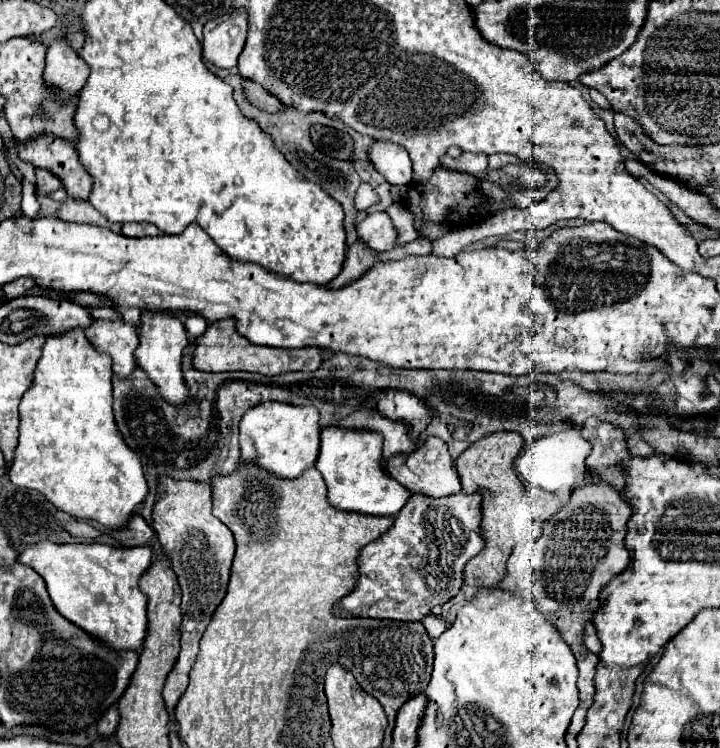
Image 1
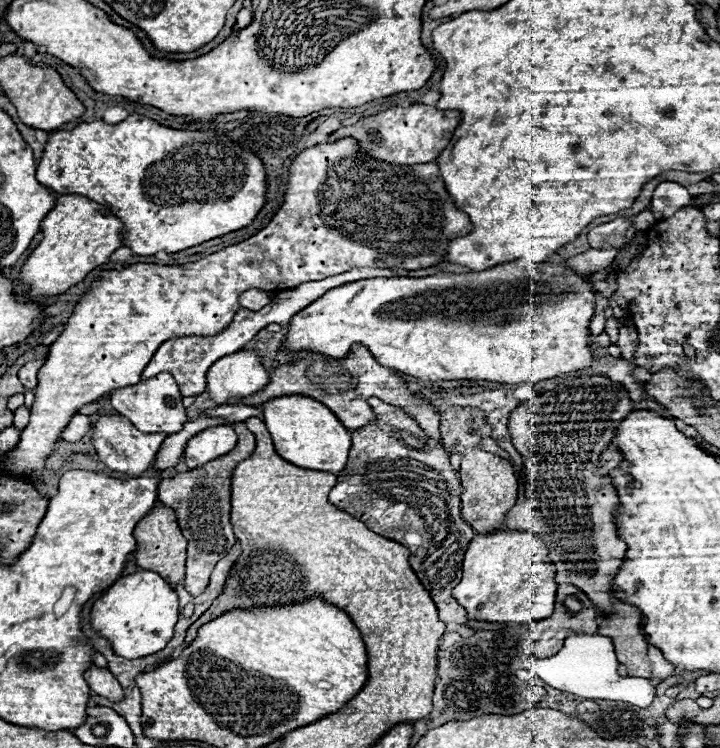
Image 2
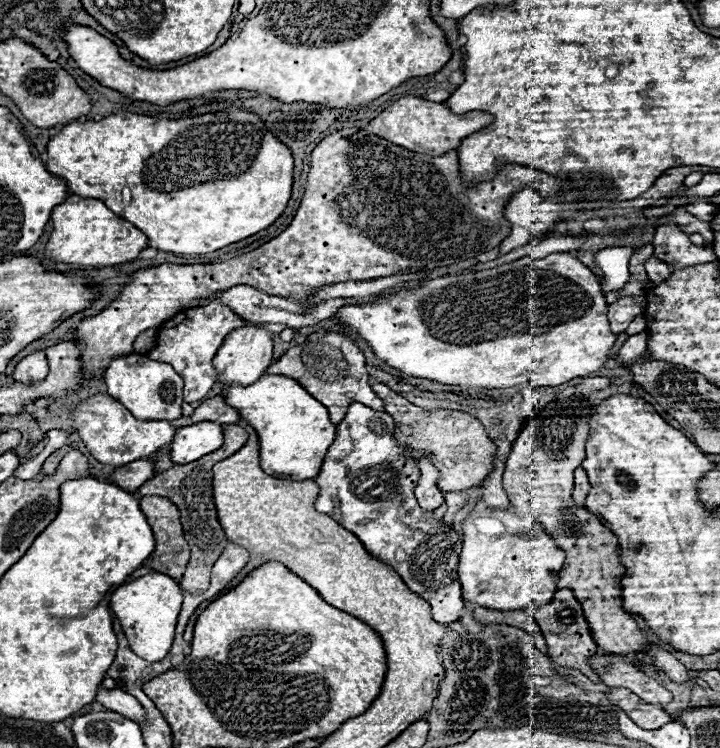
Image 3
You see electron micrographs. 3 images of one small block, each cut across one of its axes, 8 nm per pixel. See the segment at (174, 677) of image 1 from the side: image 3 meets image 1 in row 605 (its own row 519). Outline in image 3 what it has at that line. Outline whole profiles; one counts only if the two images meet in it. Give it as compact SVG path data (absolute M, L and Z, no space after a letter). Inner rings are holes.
M226 424L224 426L224 448L218 448L216 452L192 462L192 464L184 464L184 466L172 466L166 472L158 472L152 480L144 482L138 490L140 496L164 496L168 500L172 500L180 514L182 514L182 526L186 532L186 542L190 546L190 562L188 568L180 580L182 590L190 592L190 594L198 594L206 592L208 584L210 584L210 570L214 566L214 562L218 560L220 552L224 550L224 546L228 544L226 532L224 528L218 524L218 512L214 506L214 490L212 490L212 466L224 458L230 458L232 454L236 454L236 450L240 450L248 440L248 434L242 426L238 424Z

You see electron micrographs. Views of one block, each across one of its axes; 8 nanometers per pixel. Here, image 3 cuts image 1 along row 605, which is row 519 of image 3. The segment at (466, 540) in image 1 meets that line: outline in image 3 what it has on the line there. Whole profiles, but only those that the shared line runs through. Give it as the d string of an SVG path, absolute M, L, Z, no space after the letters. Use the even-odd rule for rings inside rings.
M354 402L350 404L344 420L336 426L336 440L332 442L326 460L322 464L322 470L316 476L316 482L320 486L316 510L330 514L336 522L354 532L364 542L364 546L372 556L388 562L412 592L430 602L432 618L436 622L450 624L456 622L464 610L464 600L460 598L460 582L458 582L458 564L460 564L458 554L462 540L456 532L448 532L450 528L446 528L446 522L436 520L434 512L426 512L420 508L414 496L418 480L420 470L416 460L412 458L412 450L406 448L404 444L398 444L394 438L394 418L386 412L378 412L360 402Z

